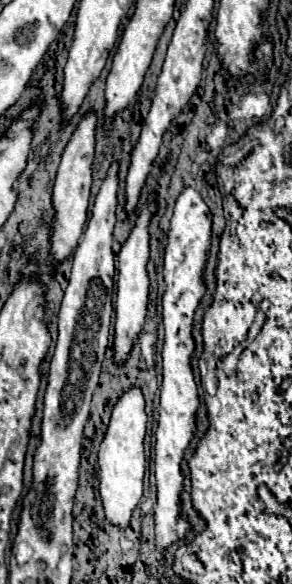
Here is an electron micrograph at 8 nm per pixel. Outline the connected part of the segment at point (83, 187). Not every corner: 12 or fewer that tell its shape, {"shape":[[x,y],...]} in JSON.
{"shape":[[96,113],[62,153],[52,193],[52,255],[72,253],[86,223]]}

